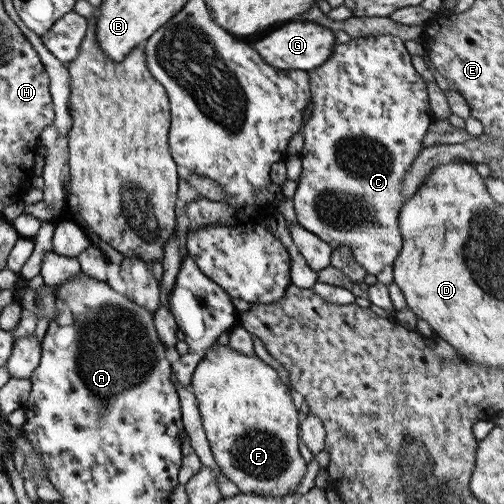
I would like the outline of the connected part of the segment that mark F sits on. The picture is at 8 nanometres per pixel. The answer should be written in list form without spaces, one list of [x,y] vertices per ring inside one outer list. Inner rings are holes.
[[[214,342],[213,345],[207,349],[204,358],[197,364],[195,371],[192,375],[191,387],[194,397],[196,397],[199,413],[201,414],[201,423],[207,436],[212,456],[220,470],[225,474],[225,477],[230,482],[233,482],[238,488],[240,493],[244,494],[257,494],[258,496],[286,496],[287,494],[294,494],[297,486],[302,482],[305,477],[308,463],[304,461],[300,451],[298,450],[299,438],[299,423],[298,411],[291,396],[291,388],[286,380],[278,375],[278,372],[264,363],[256,355],[245,355],[238,352],[230,345],[219,345]]]

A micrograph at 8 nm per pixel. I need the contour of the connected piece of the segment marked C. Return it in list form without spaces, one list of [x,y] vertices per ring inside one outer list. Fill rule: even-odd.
[[[379,34],[378,36],[361,36],[360,38],[351,38],[342,43],[336,42],[332,54],[328,60],[324,61],[319,67],[315,67],[310,72],[311,77],[311,107],[308,111],[306,126],[302,132],[304,134],[304,148],[300,150],[300,162],[302,162],[302,174],[297,181],[298,188],[292,200],[294,201],[294,210],[297,223],[308,232],[321,238],[324,243],[330,247],[348,246],[352,250],[354,260],[364,267],[368,274],[374,274],[377,281],[388,286],[393,283],[394,260],[398,258],[402,250],[402,235],[398,226],[398,215],[401,206],[408,200],[400,195],[404,188],[404,178],[410,170],[410,165],[418,154],[424,150],[423,140],[426,136],[430,124],[438,119],[434,117],[430,110],[428,102],[428,91],[426,81],[414,69],[410,61],[410,53],[404,47],[404,42],[397,36],[389,34]]]

